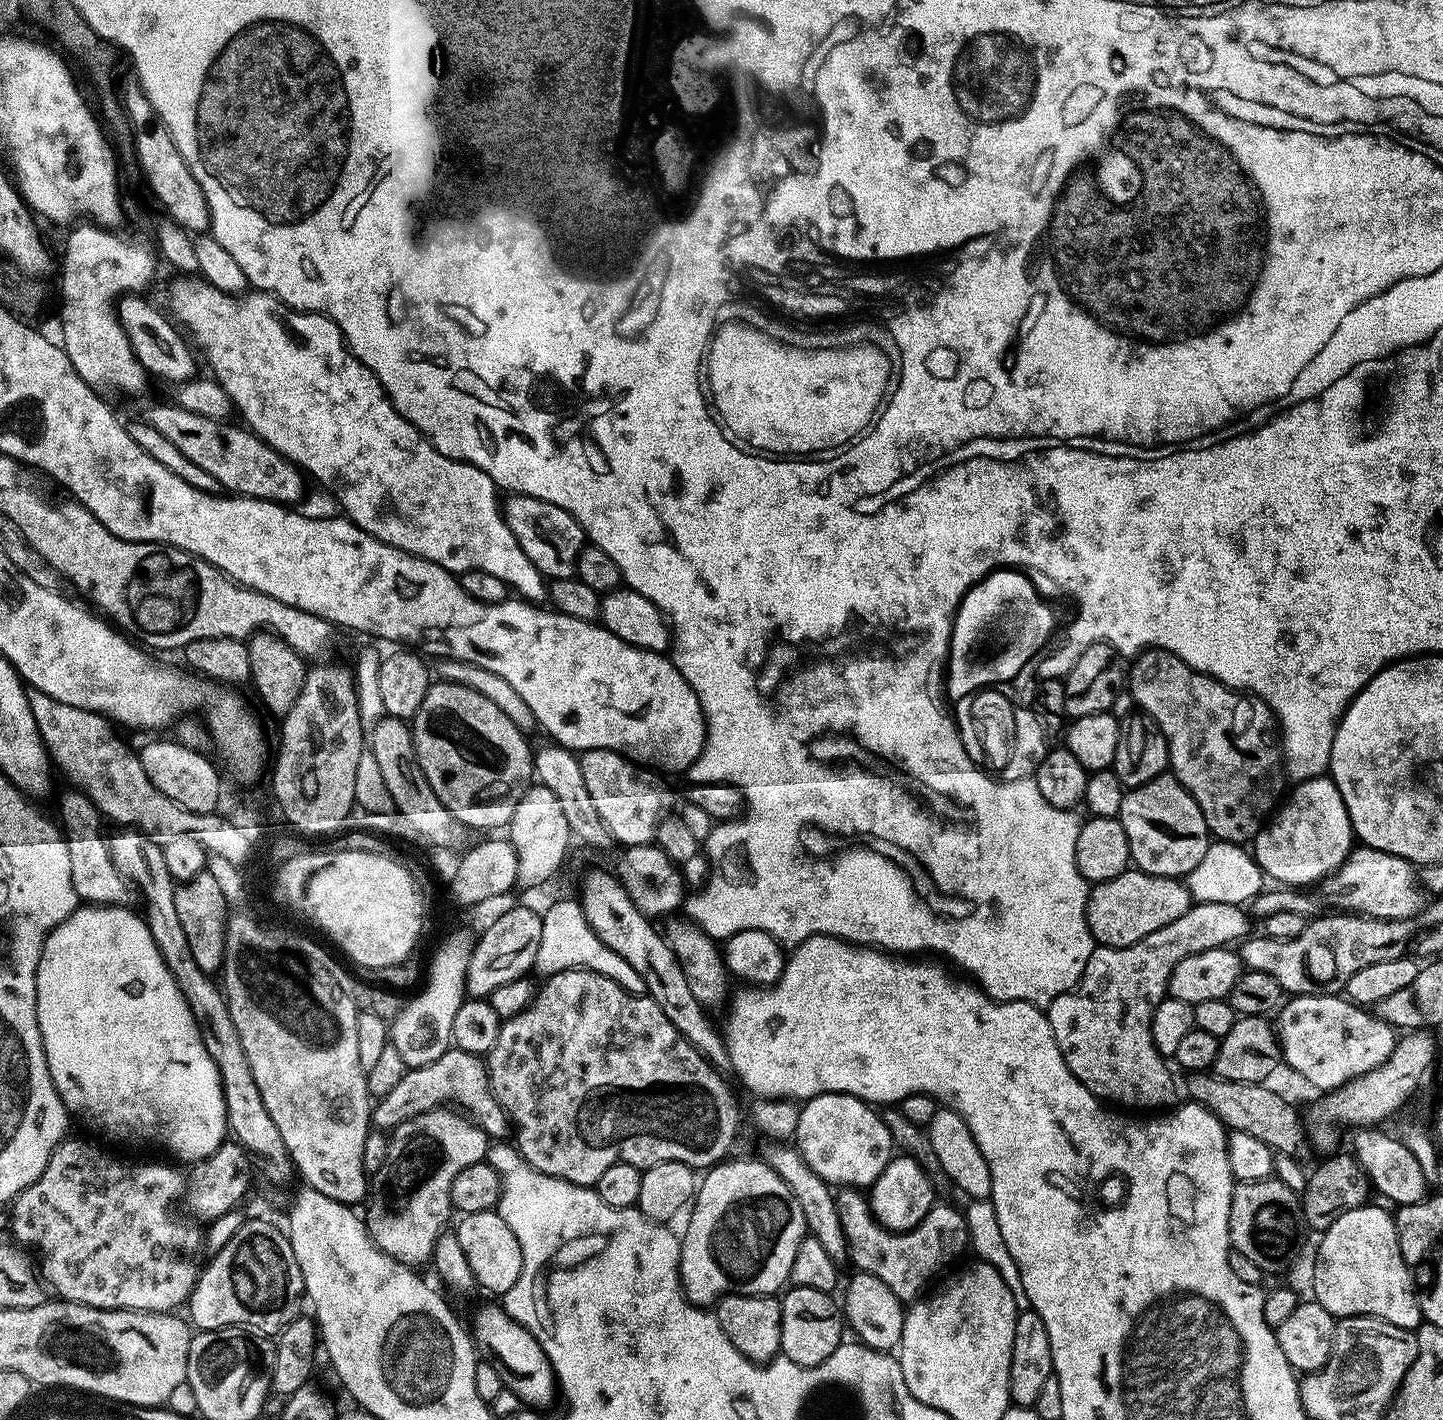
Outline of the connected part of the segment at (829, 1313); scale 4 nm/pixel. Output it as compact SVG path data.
M795 1286L783 1293L780 1300L780 1352L787 1363L796 1364L801 1370L816 1369L826 1362L826 1358L830 1358L830 1354L834 1354L836 1347L845 1339L844 1332L846 1333L844 1313L833 1293Z

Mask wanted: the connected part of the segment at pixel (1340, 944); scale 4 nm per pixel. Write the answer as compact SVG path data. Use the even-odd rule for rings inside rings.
M1367 914L1332 915L1336 916L1309 919L1300 933L1289 940L1249 935L1238 948L1241 965L1249 972L1270 974L1281 990L1292 996L1327 996L1339 993L1344 983L1365 966L1405 955L1404 943L1418 930L1417 921L1412 918L1378 920Z

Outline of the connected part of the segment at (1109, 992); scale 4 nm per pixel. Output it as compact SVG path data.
M1196 902L1186 910L1186 914L1182 914L1182 918L1174 918L1174 922L1162 926L1162 930L1154 930L1154 934L1146 934L1146 938L1130 946L1125 948L1093 947L1080 983L1071 992L1063 992L1062 995L1055 996L1046 1008L1054 1042L1069 1070L1094 1095L1099 1096L1101 1101L1109 1105L1119 1106L1124 1110L1167 1109L1173 1103L1172 1072L1164 1065L1167 1064L1165 1057L1160 1055L1160 1051L1152 1041L1152 1009L1158 998L1165 995L1170 974L1174 966L1182 962L1182 958L1190 954L1202 954L1202 950L1226 948L1243 941L1250 932L1248 920L1250 921L1249 913L1239 904Z

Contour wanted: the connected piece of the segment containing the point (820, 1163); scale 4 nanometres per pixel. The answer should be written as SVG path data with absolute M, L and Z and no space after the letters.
M822 1094L813 1100L803 1101L794 1137L794 1147L800 1152L806 1166L829 1186L851 1186L857 1190L867 1189L882 1174L894 1155L894 1143L884 1117L867 1100L859 1100L850 1094Z

